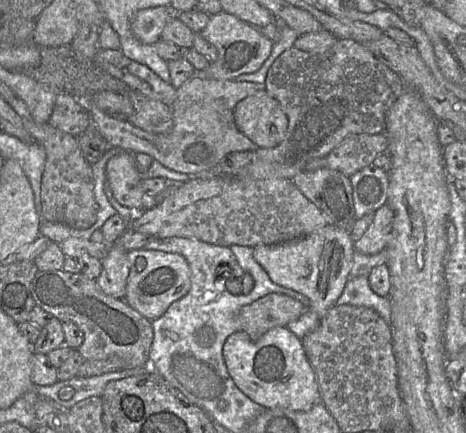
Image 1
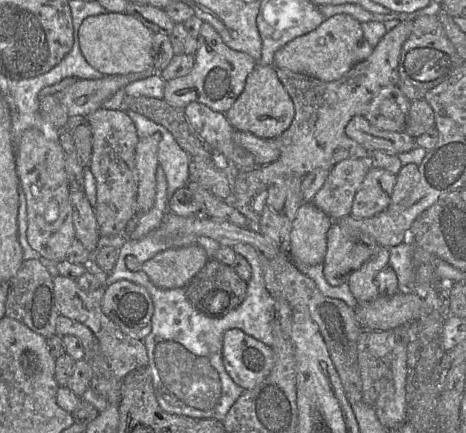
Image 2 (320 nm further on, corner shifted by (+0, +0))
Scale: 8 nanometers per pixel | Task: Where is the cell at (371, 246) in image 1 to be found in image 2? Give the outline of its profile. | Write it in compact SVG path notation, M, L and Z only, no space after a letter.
M390 248L380 250L366 261L348 280L349 288L358 304L373 301L379 296L376 278L379 272L389 265Z

